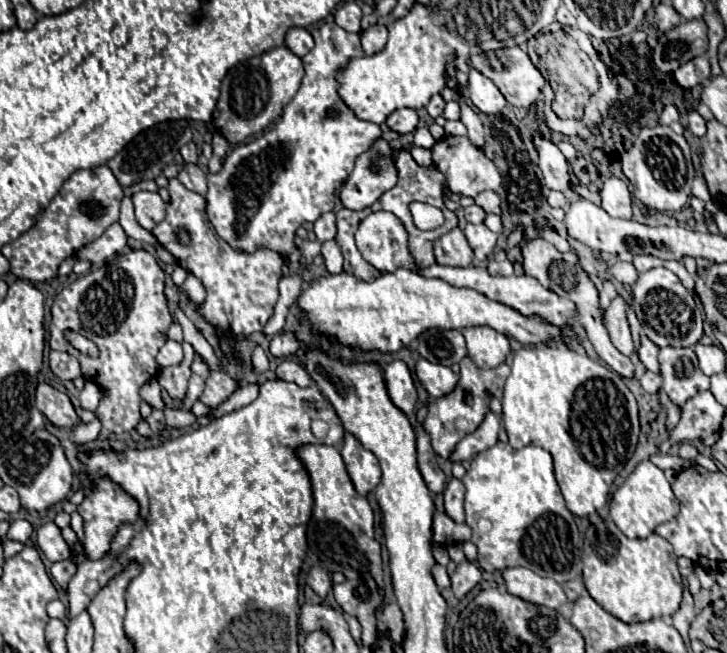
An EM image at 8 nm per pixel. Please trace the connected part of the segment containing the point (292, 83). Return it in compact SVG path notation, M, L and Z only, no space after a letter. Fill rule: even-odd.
M285 45L235 65L221 83L221 97L217 101L217 109L213 111L215 129L231 145L243 143L247 137L259 133L281 115L283 107L297 93L301 79L303 79L303 63Z

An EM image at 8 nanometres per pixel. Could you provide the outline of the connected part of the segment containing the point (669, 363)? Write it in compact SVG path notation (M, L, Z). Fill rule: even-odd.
M663 347L657 359L663 375L663 391L679 407L697 395L697 391L709 389L709 377L699 369L697 355L691 347Z

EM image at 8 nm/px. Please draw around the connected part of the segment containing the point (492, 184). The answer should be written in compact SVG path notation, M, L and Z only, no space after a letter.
M447 135L439 141L435 141L431 153L433 153L433 163L445 173L449 189L453 193L461 193L463 197L477 197L481 191L499 191L501 173L485 157L485 153L481 153L475 145L471 145L471 141L467 137Z

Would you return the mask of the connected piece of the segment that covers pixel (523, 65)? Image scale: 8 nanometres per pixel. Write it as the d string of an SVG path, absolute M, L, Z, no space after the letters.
M519 47L489 51L489 55L485 55L485 53L483 55L473 55L471 57L471 67L479 69L485 77L489 77L513 107L523 107L523 109L533 107L537 103L539 95L541 95L541 89L545 87L545 77L531 63L529 55L525 51L521 51Z

